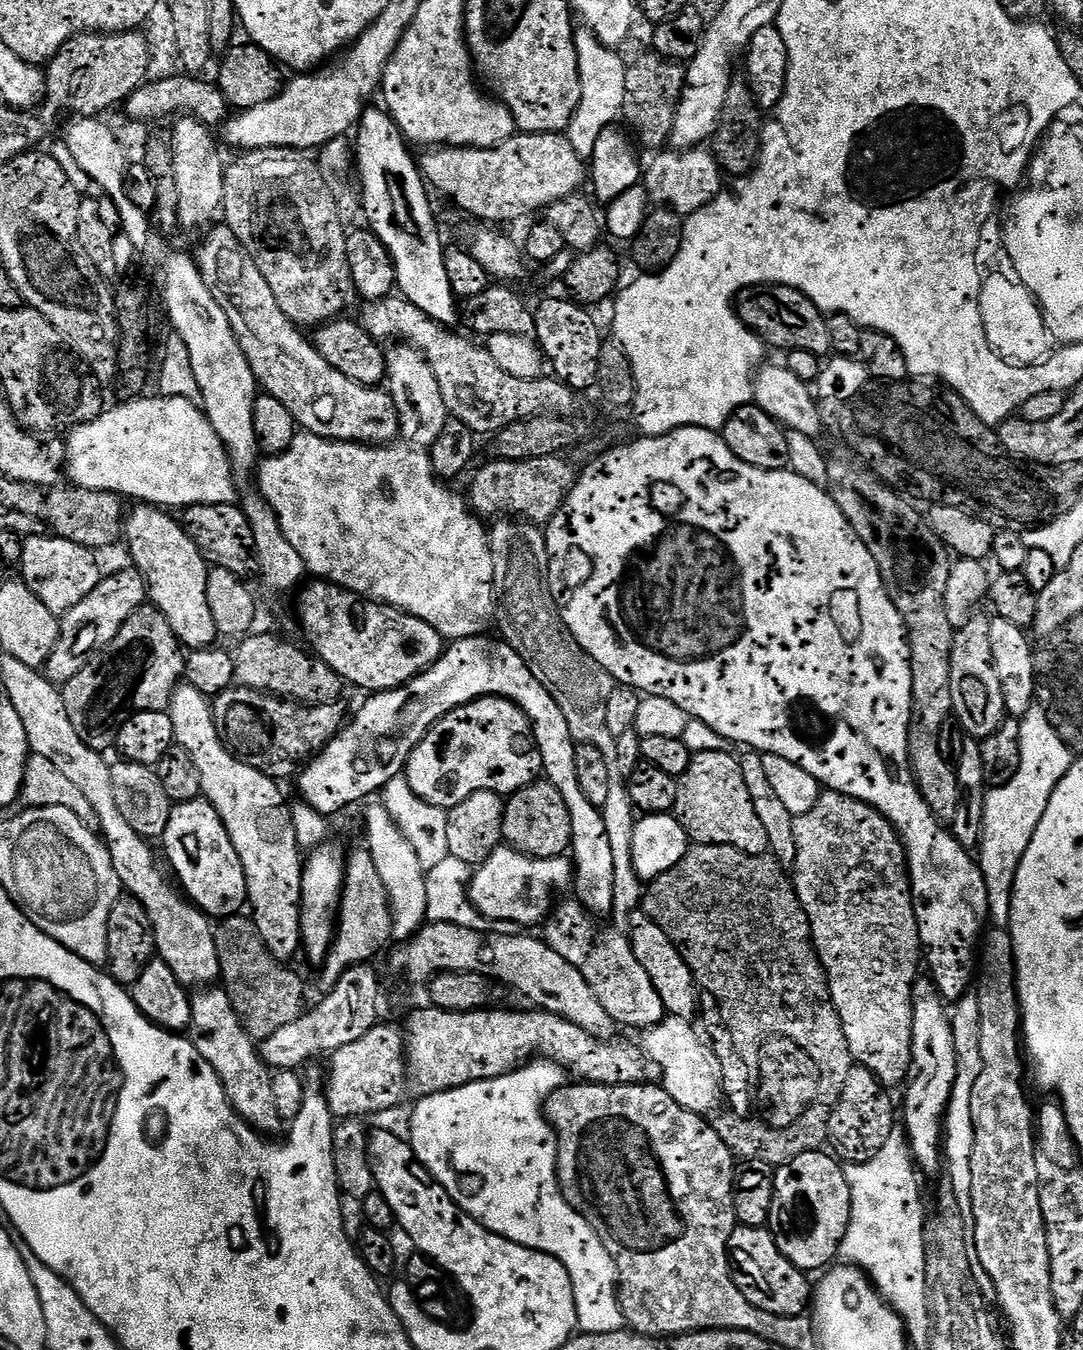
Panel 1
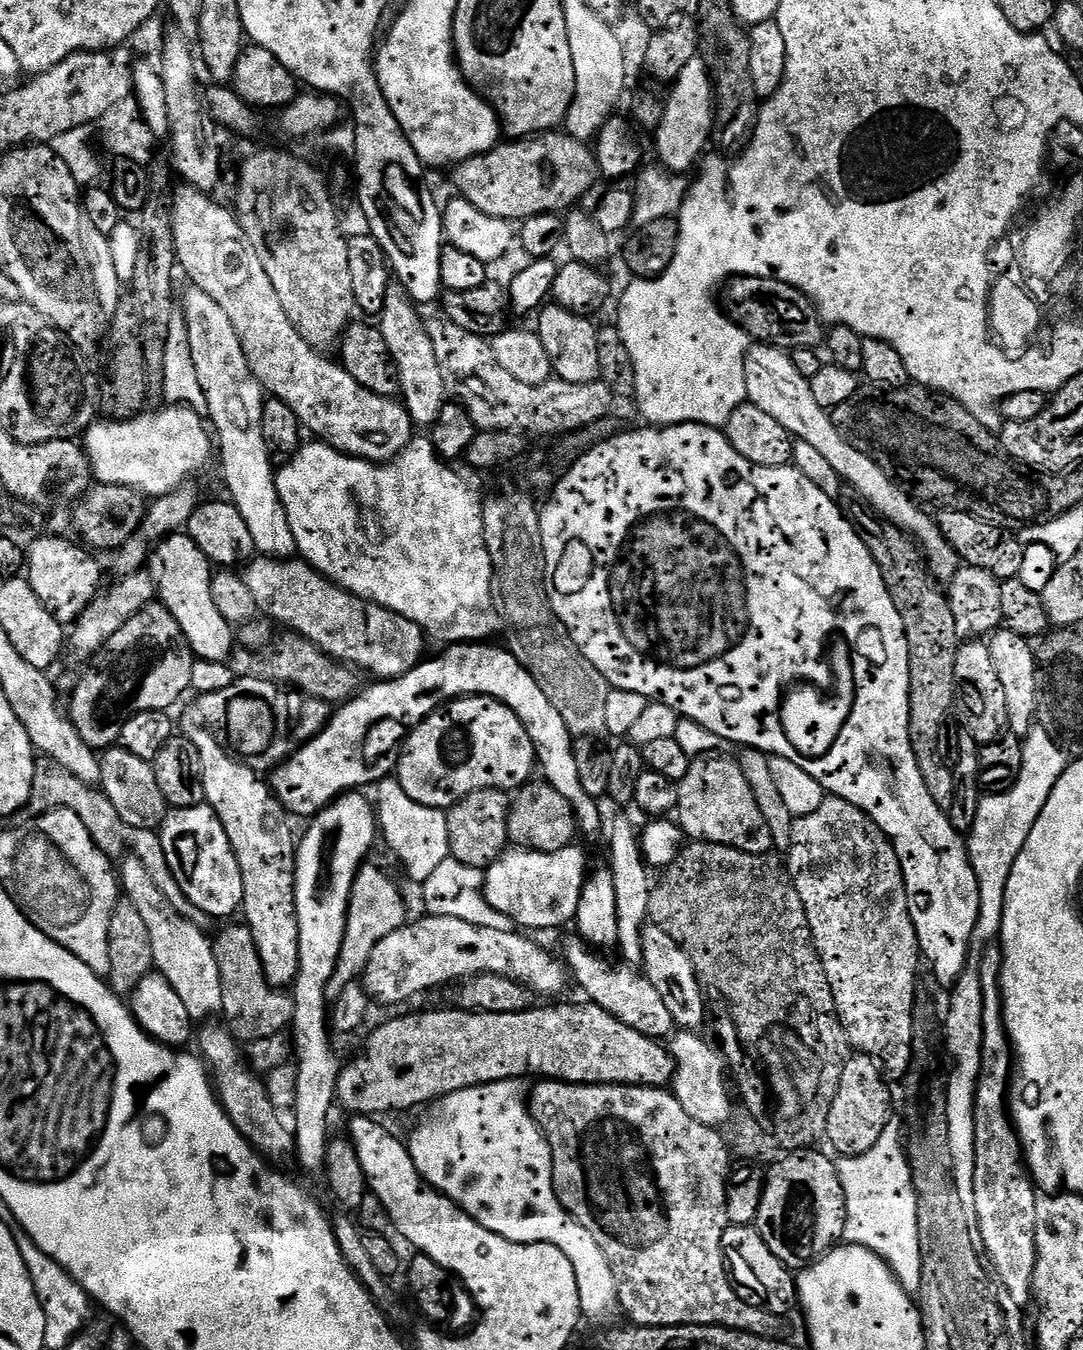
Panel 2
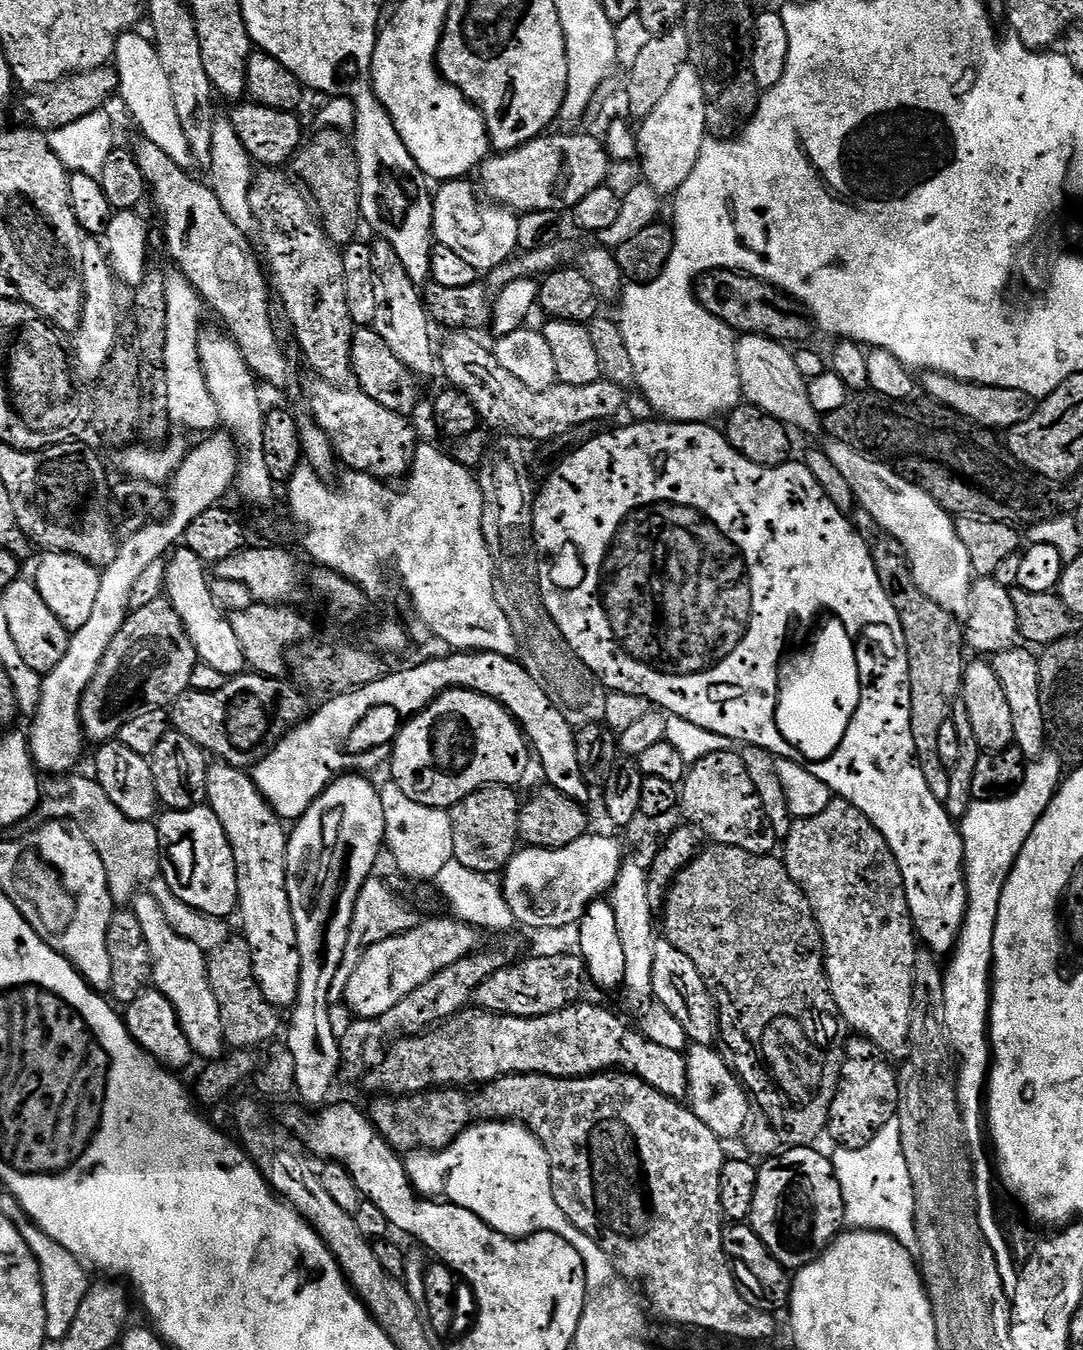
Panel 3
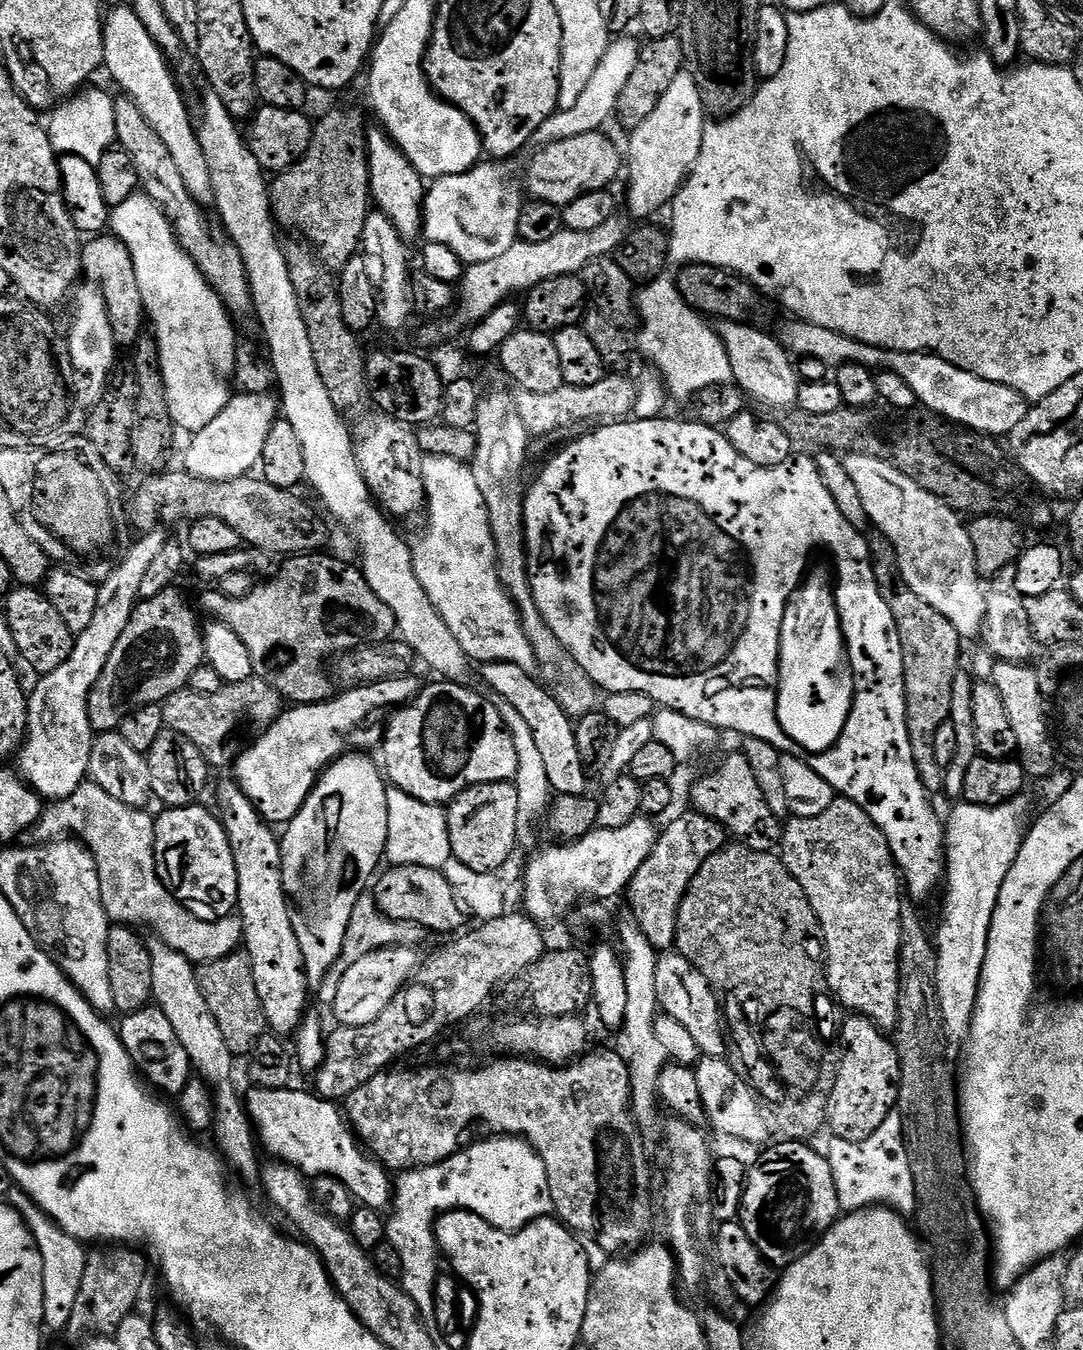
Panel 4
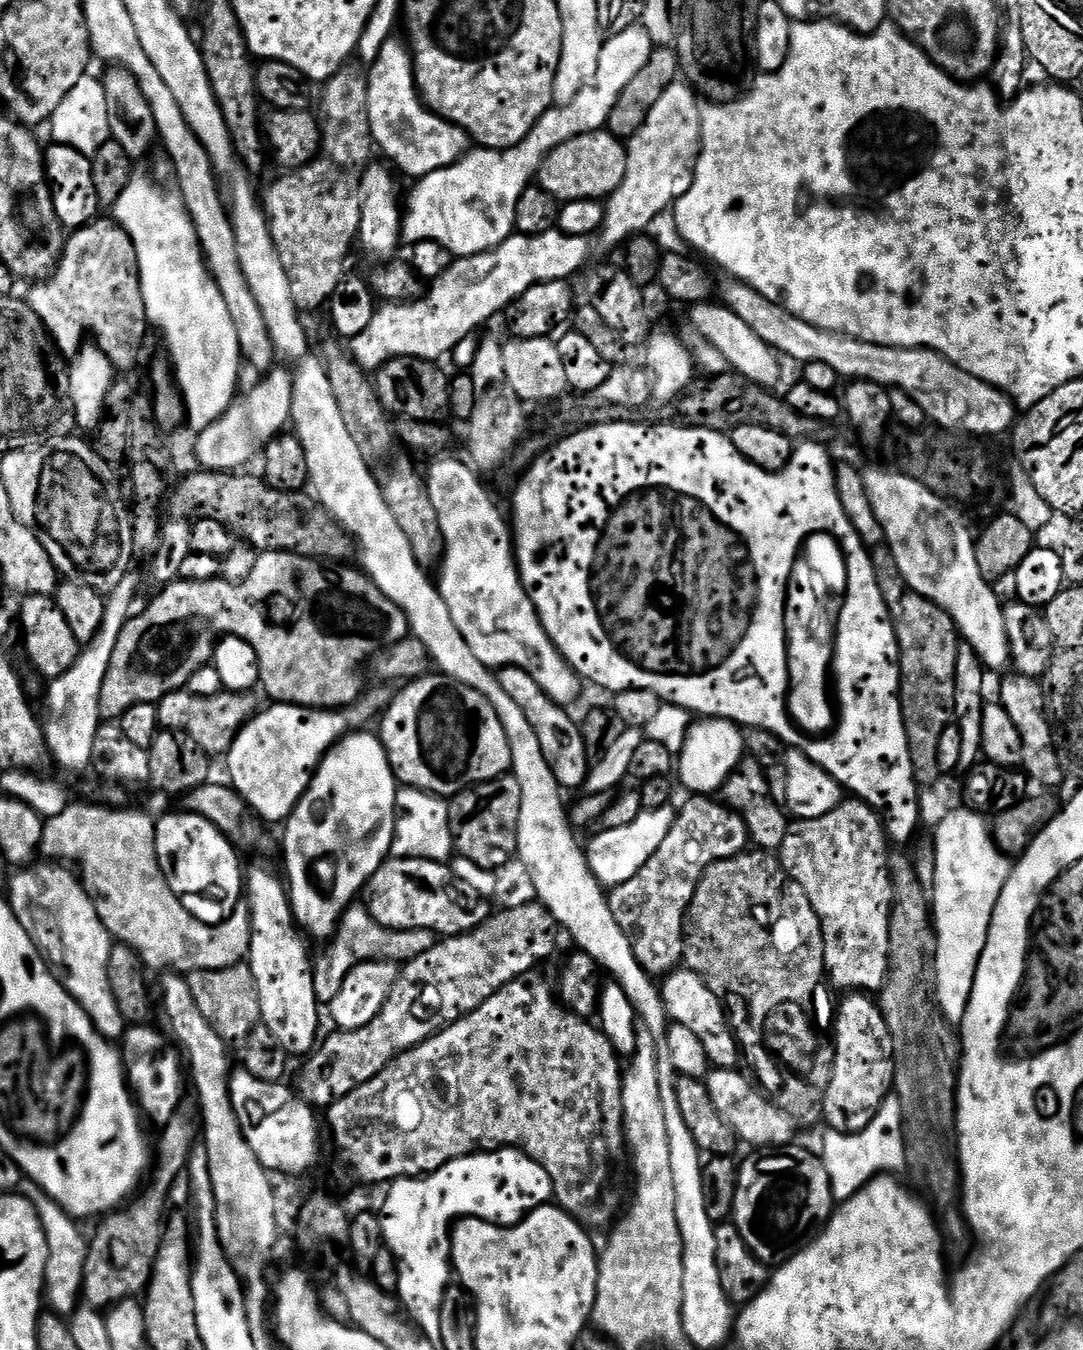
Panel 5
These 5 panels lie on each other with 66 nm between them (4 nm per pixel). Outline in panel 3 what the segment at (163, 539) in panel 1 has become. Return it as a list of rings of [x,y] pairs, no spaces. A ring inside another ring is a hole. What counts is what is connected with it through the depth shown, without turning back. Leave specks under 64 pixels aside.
[[[180,546],[167,557],[166,561],[163,591],[178,614],[180,623],[188,632],[188,640],[193,643],[199,663],[214,666],[214,670],[218,670],[218,674],[226,678],[241,675],[246,668],[242,646],[238,646],[238,634],[234,634],[231,619],[212,596],[208,576],[204,573],[206,571],[204,560],[198,558],[194,550]]]

